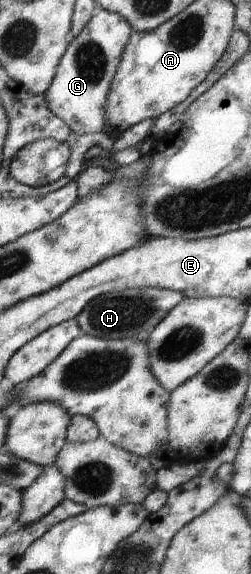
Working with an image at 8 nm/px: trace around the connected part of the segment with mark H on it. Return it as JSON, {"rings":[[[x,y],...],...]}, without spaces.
{"rings":[[[141,288],[113,291],[91,300],[74,319],[82,332],[99,339],[125,339],[151,333],[185,296],[172,289]]]}

